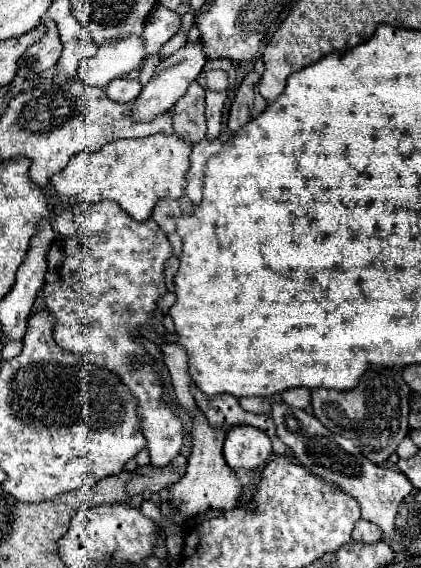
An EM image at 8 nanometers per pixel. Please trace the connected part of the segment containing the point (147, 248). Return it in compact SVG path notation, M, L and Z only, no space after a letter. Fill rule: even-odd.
M103 200L97 204L77 204L77 208L73 208L73 216L77 224L75 242L79 244L79 252L65 254L59 270L59 280L53 284L43 284L41 288L43 306L55 318L53 338L65 352L73 352L85 358L85 362L117 374L117 378L121 378L121 382L129 386L131 394L137 400L137 418L141 422L141 432L147 440L151 464L167 466L181 450L183 426L179 416L169 408L163 398L163 380L155 360L147 354L145 346L133 334L141 334L141 328L151 322L159 298L167 294L163 266L173 256L171 242L157 226L157 222L153 222L153 218L137 222L117 202L111 200Z

